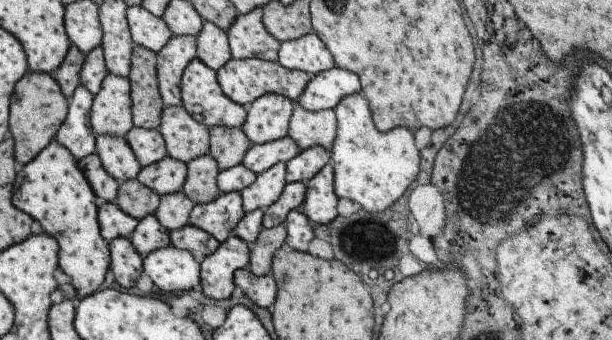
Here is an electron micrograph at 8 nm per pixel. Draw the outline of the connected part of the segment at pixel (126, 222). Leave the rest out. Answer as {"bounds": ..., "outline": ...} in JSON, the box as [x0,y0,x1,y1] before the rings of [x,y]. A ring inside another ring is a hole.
{"bounds":[98,202,138,242],"outline":[[[104,202],[98,207],[98,224],[103,239],[111,242],[121,237],[130,238],[138,221],[121,211],[115,203]]]}

